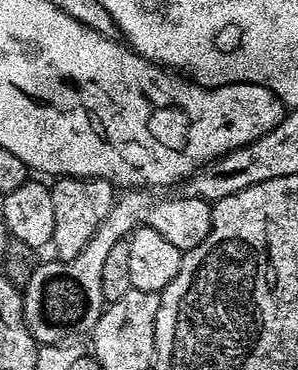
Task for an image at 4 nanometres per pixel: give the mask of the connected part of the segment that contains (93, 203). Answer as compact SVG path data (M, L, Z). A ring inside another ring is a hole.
M61 177L54 184L50 186L53 195L53 239L50 248L55 249L54 256L60 261L77 259L115 205L117 189L111 182L96 177Z

